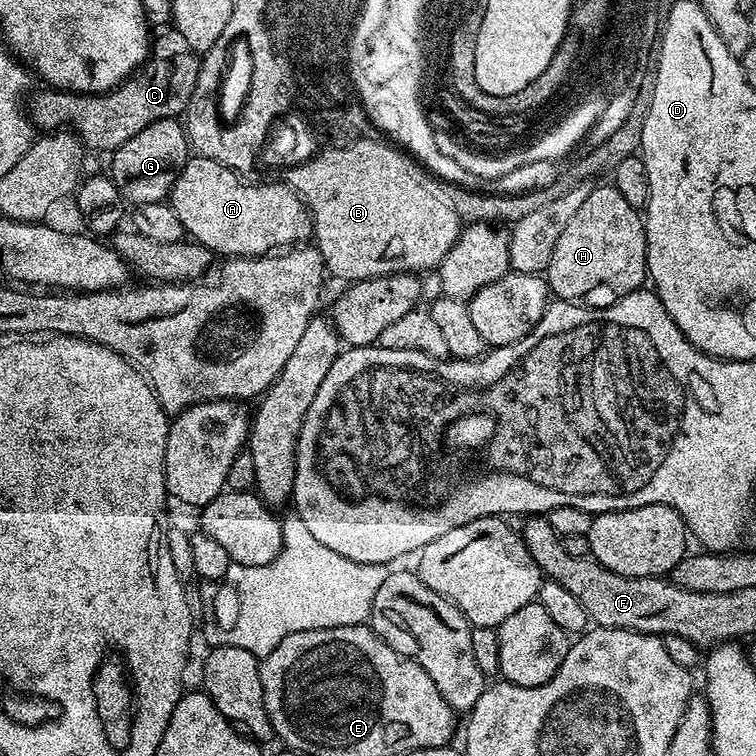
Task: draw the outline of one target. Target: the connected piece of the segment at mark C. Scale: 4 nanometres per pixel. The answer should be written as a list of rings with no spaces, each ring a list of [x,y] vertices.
[[[174,26],[161,27],[158,32],[151,37],[148,59],[112,91],[77,94],[44,90],[48,92],[38,93],[36,101],[26,108],[33,125],[44,134],[69,128],[85,149],[111,154],[122,142],[130,142],[138,130],[146,130],[146,126],[159,120],[183,117],[198,82],[201,57]]]

